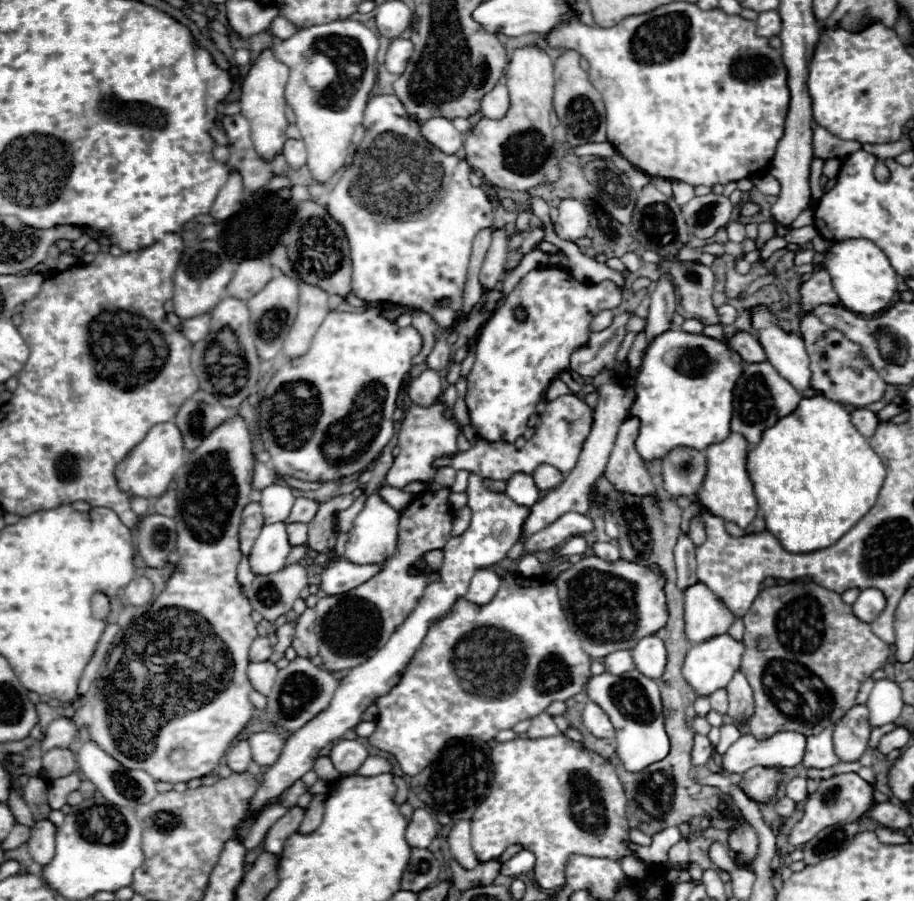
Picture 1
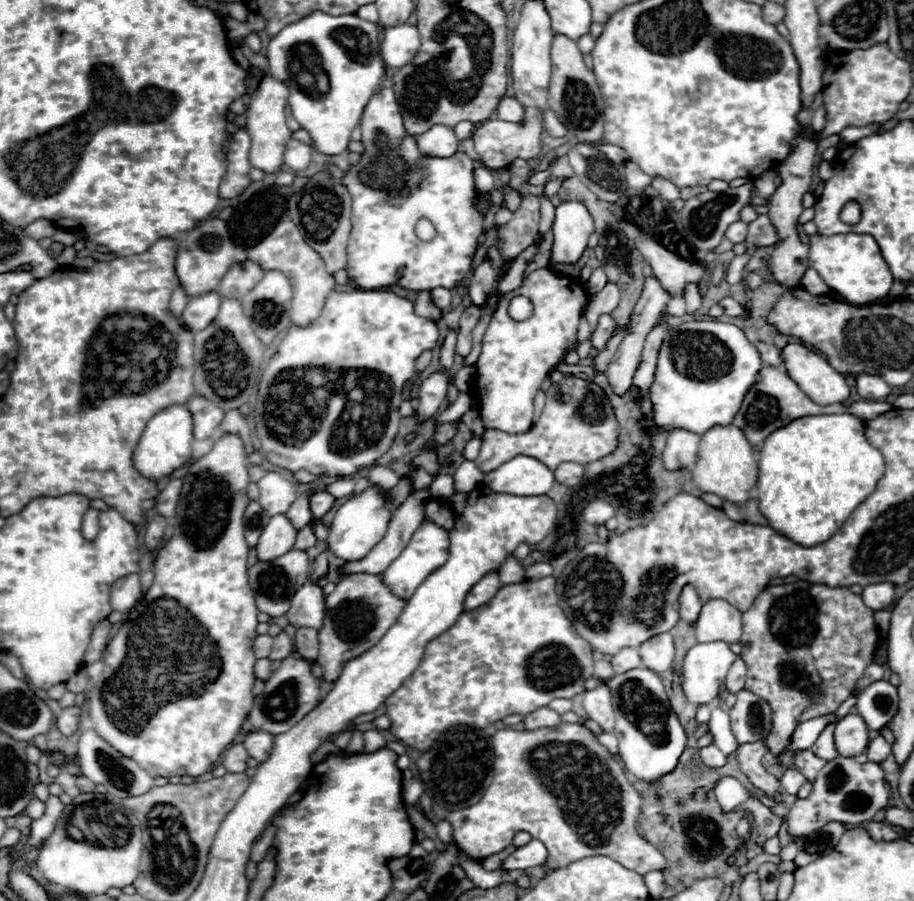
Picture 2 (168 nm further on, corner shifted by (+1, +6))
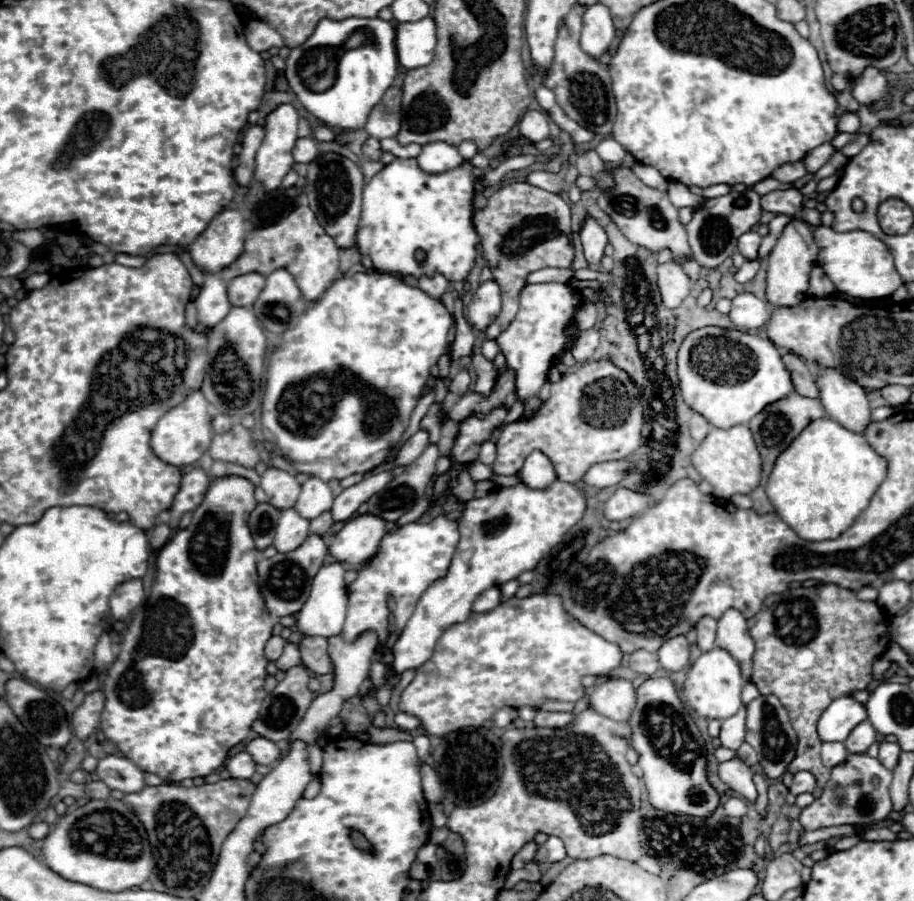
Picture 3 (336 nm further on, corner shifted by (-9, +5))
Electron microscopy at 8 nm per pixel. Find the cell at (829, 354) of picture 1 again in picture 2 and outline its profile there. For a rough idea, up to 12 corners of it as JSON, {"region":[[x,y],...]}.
{"region":[[857,376],[865,400],[883,400],[891,386],[881,376]]}

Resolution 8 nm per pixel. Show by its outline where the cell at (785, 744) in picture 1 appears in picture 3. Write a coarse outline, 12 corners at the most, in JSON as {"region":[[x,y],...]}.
{"region":[[853,697],[835,699],[821,715],[825,741],[845,737],[867,717]]}

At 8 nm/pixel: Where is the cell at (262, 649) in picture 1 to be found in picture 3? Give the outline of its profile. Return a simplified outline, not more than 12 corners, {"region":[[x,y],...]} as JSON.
{"region":[[271,637],[265,645],[269,661],[279,659],[285,647],[283,637]]}

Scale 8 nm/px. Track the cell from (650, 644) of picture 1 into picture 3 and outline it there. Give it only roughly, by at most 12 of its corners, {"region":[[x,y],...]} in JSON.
{"region":[[685,635],[657,651],[663,669],[681,671],[689,663]]}

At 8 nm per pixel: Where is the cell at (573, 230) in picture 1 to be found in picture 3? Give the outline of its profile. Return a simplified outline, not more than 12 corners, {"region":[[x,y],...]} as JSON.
{"region":[[585,217],[581,239],[587,263],[597,267],[607,233],[597,219]]}

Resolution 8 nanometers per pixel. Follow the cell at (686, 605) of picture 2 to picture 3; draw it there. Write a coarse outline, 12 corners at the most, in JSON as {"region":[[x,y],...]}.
{"region":[[701,617],[695,625],[701,651],[715,647],[713,617]]}

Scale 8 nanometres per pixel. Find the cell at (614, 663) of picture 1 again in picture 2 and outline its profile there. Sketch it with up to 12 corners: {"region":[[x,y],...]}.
{"region":[[623,648],[611,658],[617,674],[643,666],[635,648]]}

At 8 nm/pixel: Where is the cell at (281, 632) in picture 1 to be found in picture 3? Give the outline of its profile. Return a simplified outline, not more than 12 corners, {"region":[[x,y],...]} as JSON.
{"region":[[287,643],[275,661],[281,671],[299,665],[299,645]]}

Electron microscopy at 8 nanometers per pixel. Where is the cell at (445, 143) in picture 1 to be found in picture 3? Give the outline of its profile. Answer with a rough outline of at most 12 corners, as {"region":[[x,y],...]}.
{"region":[[433,141],[421,149],[417,163],[427,173],[459,167],[455,145]]}

